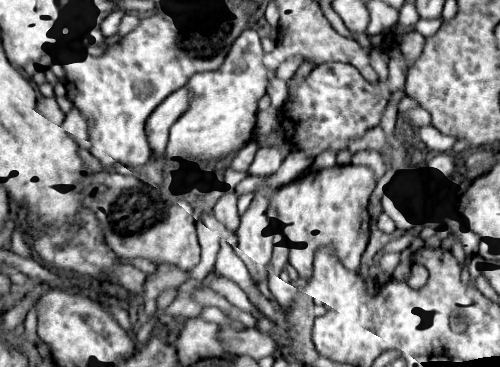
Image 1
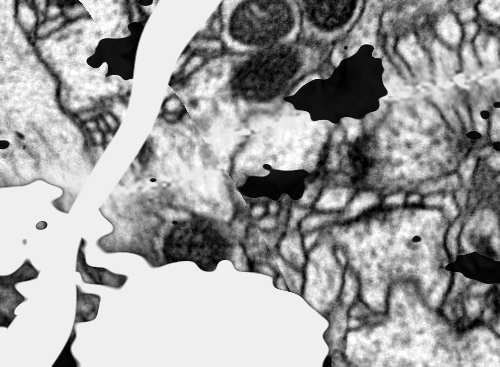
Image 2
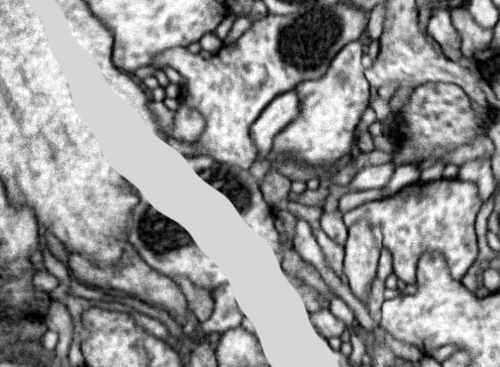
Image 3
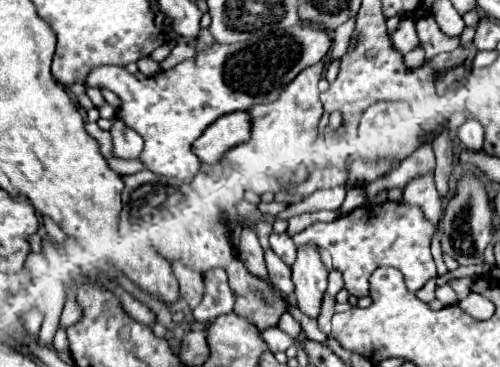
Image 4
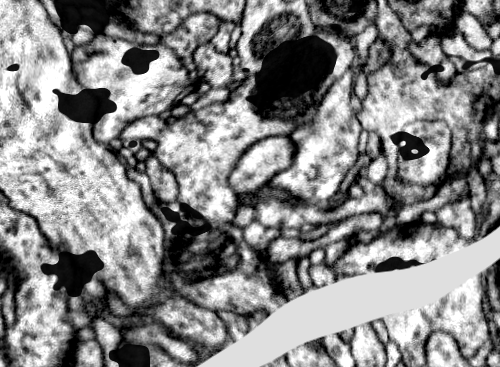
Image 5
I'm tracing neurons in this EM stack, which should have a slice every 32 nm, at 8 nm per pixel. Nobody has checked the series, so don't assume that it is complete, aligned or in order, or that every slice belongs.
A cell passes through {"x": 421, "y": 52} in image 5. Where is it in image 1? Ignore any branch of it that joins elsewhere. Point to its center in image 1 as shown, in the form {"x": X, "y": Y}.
{"x": 353, "y": 10}

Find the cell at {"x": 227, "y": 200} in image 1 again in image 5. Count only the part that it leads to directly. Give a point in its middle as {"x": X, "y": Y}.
{"x": 322, "y": 275}

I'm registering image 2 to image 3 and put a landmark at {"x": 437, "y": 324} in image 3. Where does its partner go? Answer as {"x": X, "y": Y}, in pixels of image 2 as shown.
{"x": 412, "y": 354}

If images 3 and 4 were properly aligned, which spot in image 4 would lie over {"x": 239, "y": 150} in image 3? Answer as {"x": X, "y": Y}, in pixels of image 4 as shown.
{"x": 179, "y": 164}

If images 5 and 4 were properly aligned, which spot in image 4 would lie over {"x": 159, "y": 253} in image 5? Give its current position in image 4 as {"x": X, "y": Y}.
{"x": 119, "y": 205}

